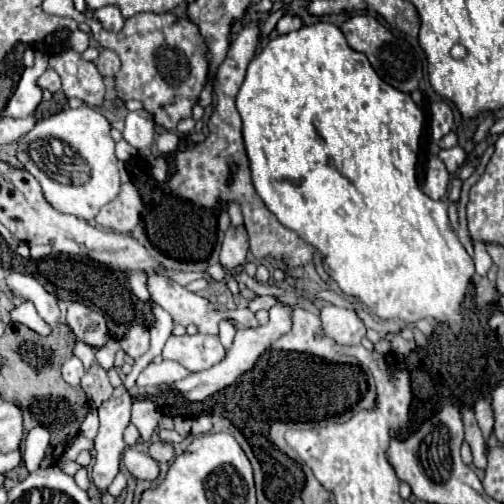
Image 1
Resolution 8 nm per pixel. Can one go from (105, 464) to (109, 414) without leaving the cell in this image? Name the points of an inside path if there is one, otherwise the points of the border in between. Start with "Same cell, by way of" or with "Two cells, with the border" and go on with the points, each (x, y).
Same cell, by way of (109, 440)

